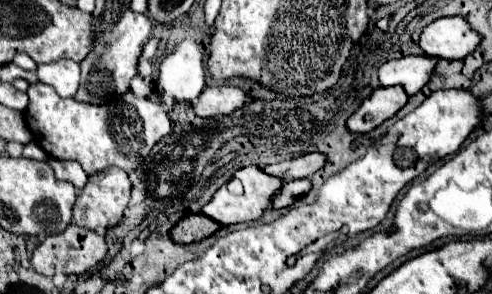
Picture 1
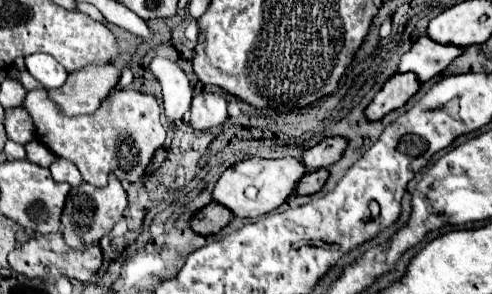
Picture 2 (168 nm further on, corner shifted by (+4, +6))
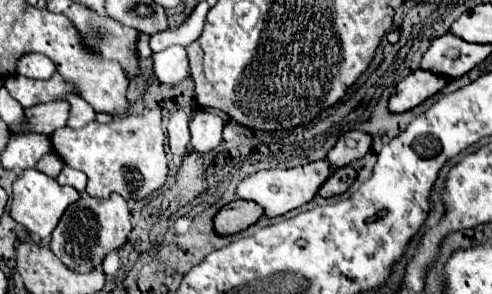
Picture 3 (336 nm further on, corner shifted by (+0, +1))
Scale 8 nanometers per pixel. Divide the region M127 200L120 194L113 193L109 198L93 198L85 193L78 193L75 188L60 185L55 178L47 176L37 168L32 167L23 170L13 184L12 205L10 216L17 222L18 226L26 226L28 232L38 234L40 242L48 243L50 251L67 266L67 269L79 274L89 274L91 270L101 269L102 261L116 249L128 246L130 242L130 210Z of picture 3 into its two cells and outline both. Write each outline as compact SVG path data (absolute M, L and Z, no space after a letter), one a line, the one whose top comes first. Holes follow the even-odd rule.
M32 167L23 170L14 181L10 216L20 228L26 226L28 232L38 234L42 238L42 240L38 239L40 242L47 243L66 208L73 202L77 202L80 195L81 193L78 193L75 188L60 185L55 178L51 178L51 176L47 176L37 168Z
M81 193L77 202L66 208L58 225L54 227L51 239L47 242L50 251L67 266L79 274L89 274L91 270L101 269L102 261L116 249L128 246L130 242L130 210L127 200L113 193L109 198L93 198Z

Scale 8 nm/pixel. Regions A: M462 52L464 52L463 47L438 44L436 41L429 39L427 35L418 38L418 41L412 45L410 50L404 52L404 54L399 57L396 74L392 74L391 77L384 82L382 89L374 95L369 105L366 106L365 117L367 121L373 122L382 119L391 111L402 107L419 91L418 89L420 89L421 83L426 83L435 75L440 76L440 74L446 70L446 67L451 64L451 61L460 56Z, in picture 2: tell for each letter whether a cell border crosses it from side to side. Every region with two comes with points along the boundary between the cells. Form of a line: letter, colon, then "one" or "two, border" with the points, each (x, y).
A: two, border (396, 72), (410, 71), (420, 83)

